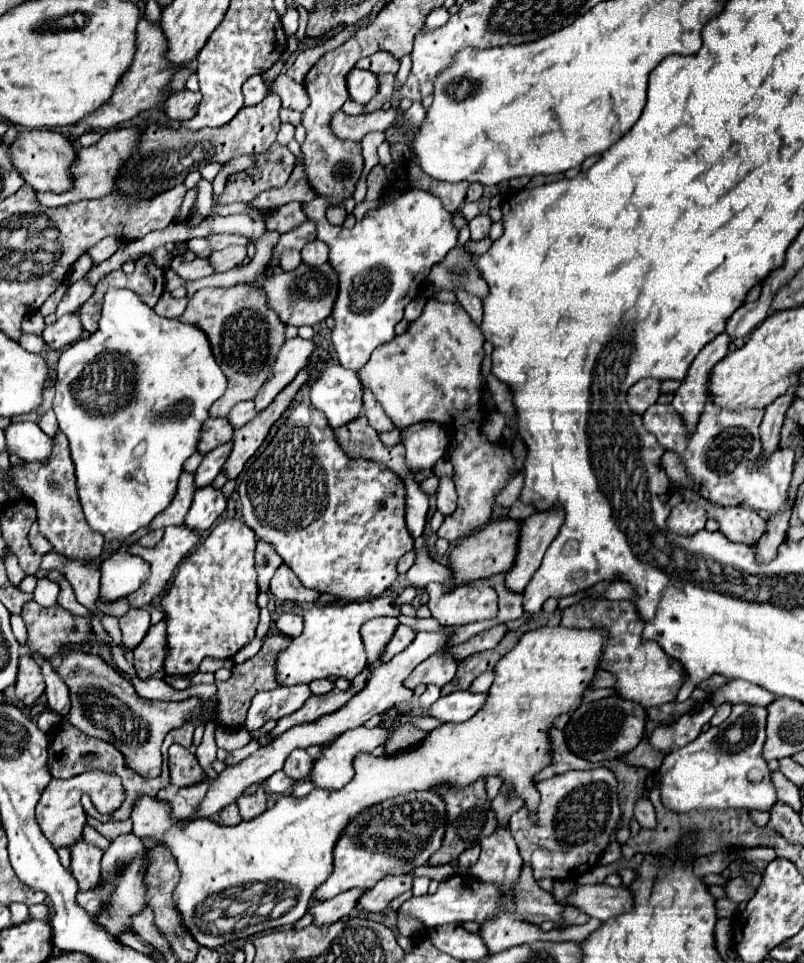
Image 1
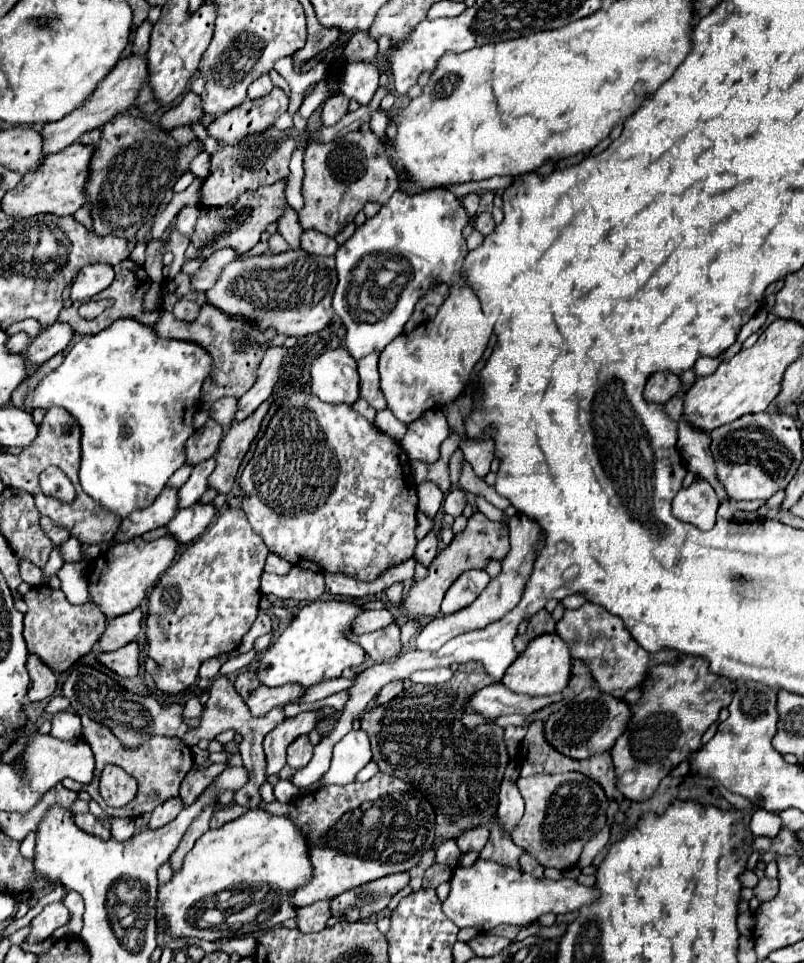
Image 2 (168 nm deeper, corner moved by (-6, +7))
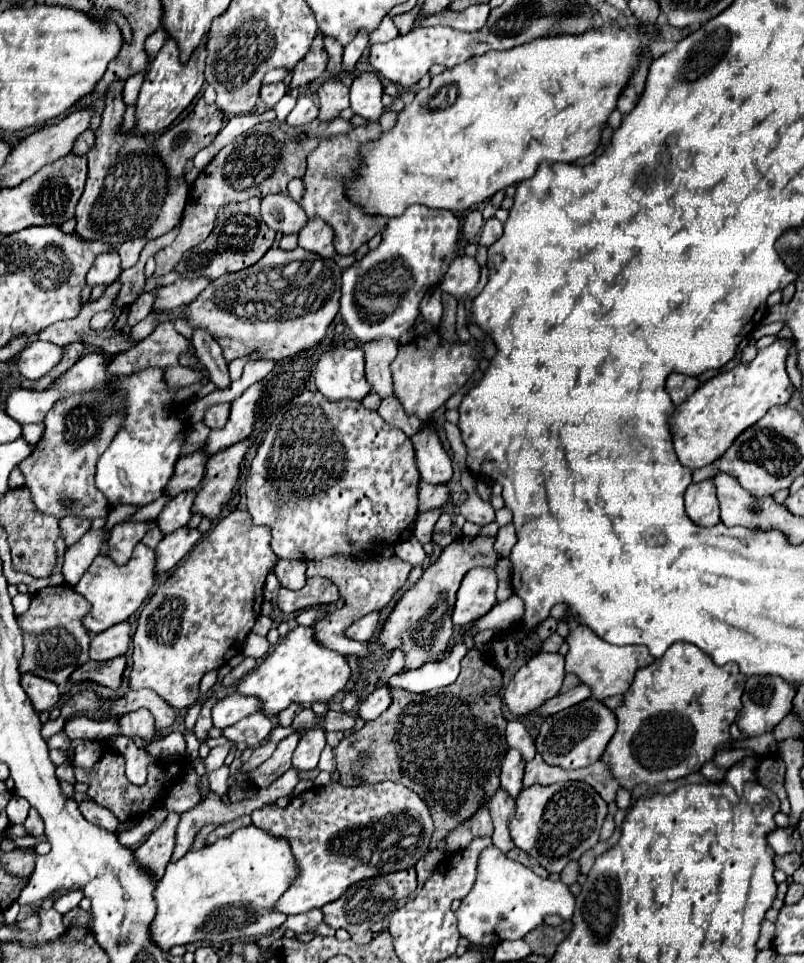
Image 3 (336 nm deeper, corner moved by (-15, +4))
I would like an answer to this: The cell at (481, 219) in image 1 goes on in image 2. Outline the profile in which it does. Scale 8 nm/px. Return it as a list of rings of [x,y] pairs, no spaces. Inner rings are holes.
[[[485,212],[485,214],[479,214],[479,216],[475,218],[475,230],[479,230],[483,236],[491,234],[493,228],[495,228],[495,222],[493,222],[493,216],[491,216],[491,214]]]

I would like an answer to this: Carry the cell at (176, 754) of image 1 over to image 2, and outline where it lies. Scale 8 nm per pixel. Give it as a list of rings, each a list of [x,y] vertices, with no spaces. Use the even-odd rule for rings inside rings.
[[[213,764],[211,768],[203,770],[203,772],[197,772],[197,770],[189,770],[185,780],[181,782],[181,800],[183,800],[183,806],[187,804],[193,804],[203,792],[205,788],[215,780],[215,776],[219,776],[221,768],[225,768],[223,764]]]

